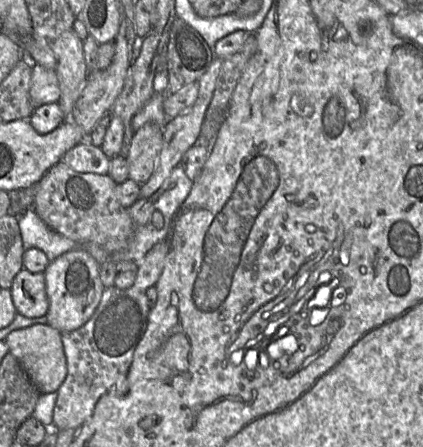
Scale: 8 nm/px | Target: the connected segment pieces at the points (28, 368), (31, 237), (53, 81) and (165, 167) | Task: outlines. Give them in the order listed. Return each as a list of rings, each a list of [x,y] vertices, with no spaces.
[[[34,324],[11,331],[4,341],[41,394],[58,391],[67,375],[61,332],[49,324]]]
[[[33,208],[18,215],[18,225],[24,250],[37,248],[46,254],[50,262],[69,251],[81,249],[81,244],[45,224]]]
[[[33,64],[30,82],[30,97],[36,108],[58,102],[61,95],[55,71]]]
[[[214,54],[214,59],[212,60],[209,68],[198,80],[199,93],[194,105],[175,118],[169,119],[165,124],[163,133],[163,146],[158,157],[156,168],[149,180],[141,185],[139,195],[140,198],[148,198],[153,195],[163,184],[164,180],[169,177],[172,170],[179,165],[183,155],[187,152],[187,150],[198,143],[201,126],[203,124],[206,111],[211,102],[223,60],[224,59],[221,59]]]

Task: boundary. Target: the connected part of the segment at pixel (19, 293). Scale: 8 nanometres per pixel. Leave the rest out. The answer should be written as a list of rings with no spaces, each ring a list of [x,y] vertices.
[[[23,268],[15,276],[10,290],[17,313],[26,318],[46,316],[49,300],[44,272],[31,273]]]

